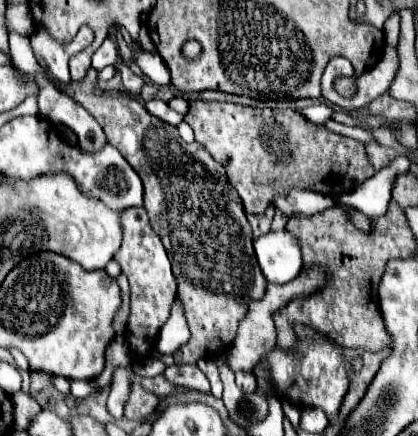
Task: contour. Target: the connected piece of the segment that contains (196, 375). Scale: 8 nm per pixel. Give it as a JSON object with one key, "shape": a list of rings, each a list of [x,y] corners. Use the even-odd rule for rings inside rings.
{"shape":[[[170,365],[164,371],[166,381],[170,381],[176,387],[186,387],[186,389],[196,389],[202,393],[210,391],[210,383],[202,371],[198,371],[198,365]]]}

